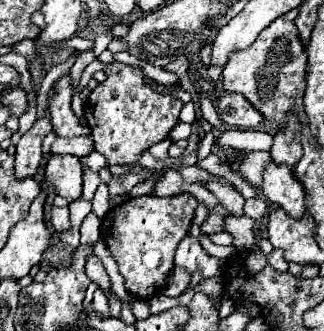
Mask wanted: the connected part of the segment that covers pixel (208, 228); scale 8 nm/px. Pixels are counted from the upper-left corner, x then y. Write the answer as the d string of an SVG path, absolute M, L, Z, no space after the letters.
M217 205L217 207L209 213L209 217L207 217L207 221L203 223L201 231L207 233L207 235L223 231L223 217L225 217L225 215L227 215L227 211L225 211L221 205Z

